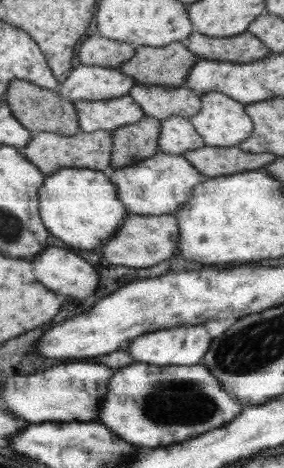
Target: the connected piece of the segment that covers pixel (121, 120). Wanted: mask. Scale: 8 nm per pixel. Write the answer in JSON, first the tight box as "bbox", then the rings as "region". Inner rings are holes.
{"bbox":[73,94,145,133],"region":[[[129,94],[110,100],[78,100],[74,101],[73,105],[78,111],[79,128],[84,133],[98,130],[113,131],[136,123],[145,116],[142,108]]]}

